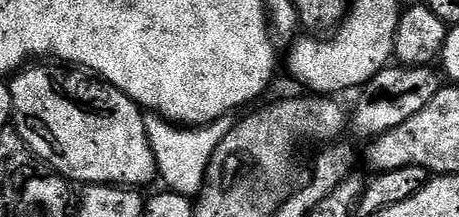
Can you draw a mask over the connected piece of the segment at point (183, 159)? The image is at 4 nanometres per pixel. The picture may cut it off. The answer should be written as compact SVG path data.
M157 115L146 117L146 134L152 147L152 155L156 159L158 177L165 188L171 193L179 193L194 199L202 191L202 184L206 182L206 172L210 166L212 155L216 147L220 147L220 139L228 135L231 122L223 119L213 121L211 125L197 127L183 127L172 121L165 121Z

